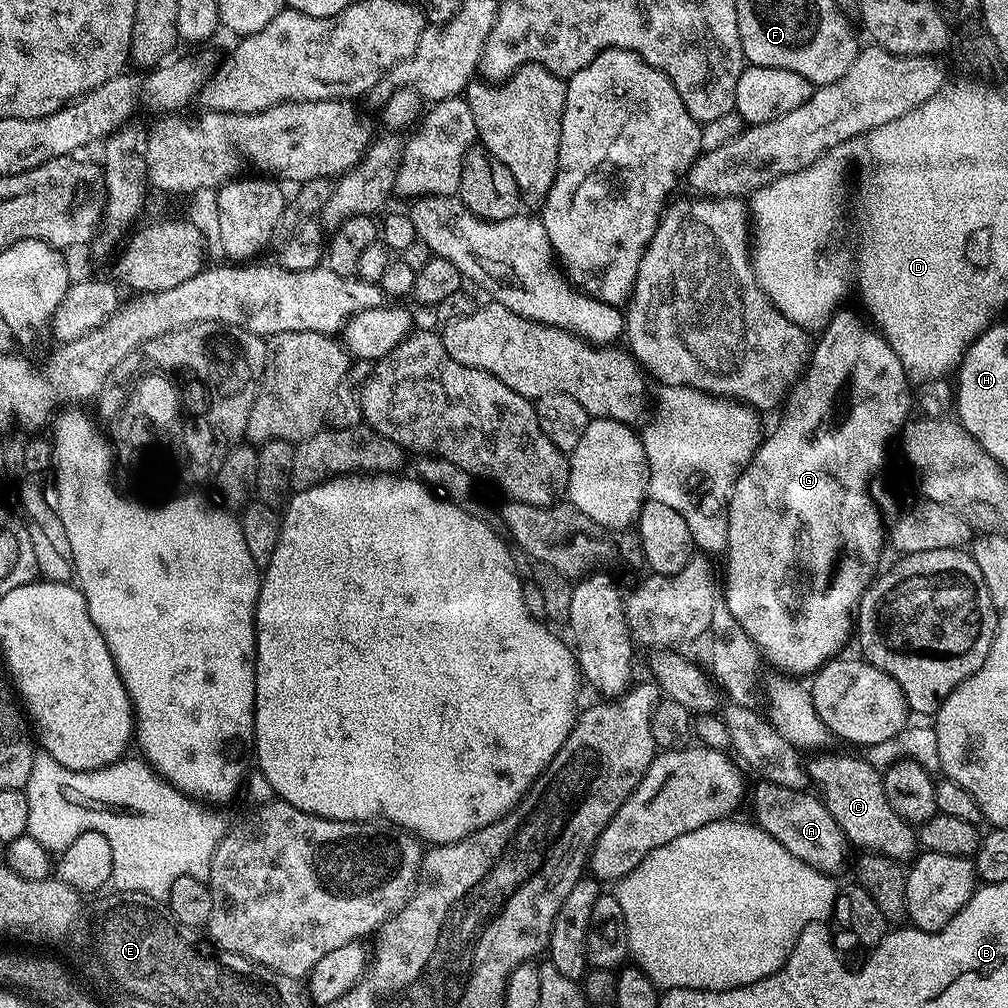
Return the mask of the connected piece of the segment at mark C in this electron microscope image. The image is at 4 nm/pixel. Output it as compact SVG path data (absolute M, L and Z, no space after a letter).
M823 752L816 754L821 756L807 761L808 779L813 785L820 784L818 795L826 810L834 814L834 822L842 826L848 841L855 847L857 844L860 850L877 852L891 860L907 861L917 851L918 832L890 806L878 769L867 759L843 756L840 752Z

